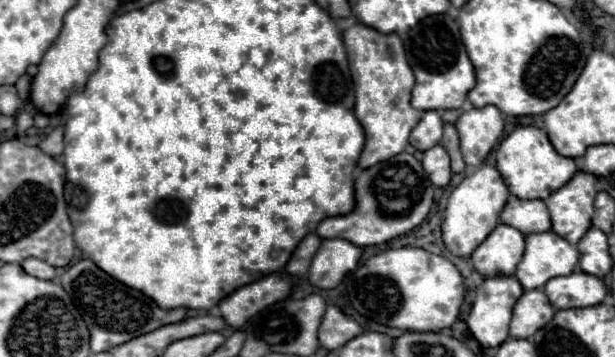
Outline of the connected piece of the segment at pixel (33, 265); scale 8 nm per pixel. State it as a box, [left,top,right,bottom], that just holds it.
[21,257,55,279]

